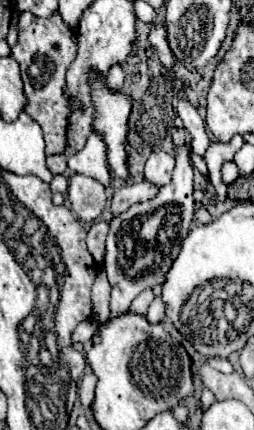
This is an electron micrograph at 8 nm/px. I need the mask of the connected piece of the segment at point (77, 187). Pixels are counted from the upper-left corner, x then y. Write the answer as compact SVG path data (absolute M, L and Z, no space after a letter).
M72 174L68 186L68 198L72 204L72 212L86 224L94 222L106 202L106 188L86 174Z

